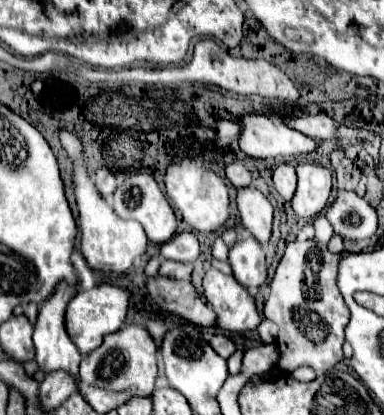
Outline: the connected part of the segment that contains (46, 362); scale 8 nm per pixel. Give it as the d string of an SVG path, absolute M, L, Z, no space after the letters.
M64 283L58 285L58 291L40 307L40 315L38 321L34 325L34 345L36 345L36 363L40 365L40 371L44 373L54 373L54 371L66 371L74 377L76 385L80 383L80 351L74 347L74 343L70 341L70 337L66 335L64 329L64 311L68 301L72 299L72 295L78 291L78 287L68 287Z

